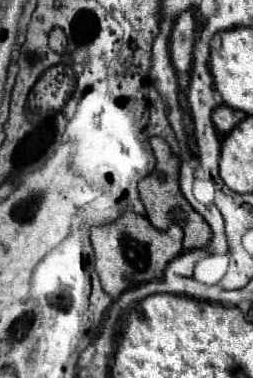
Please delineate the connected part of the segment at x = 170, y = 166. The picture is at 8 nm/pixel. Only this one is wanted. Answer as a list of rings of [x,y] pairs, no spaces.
[[[153,137],[151,139],[151,147],[153,147],[153,153],[157,157],[157,169],[145,177],[143,181],[139,181],[139,195],[141,195],[141,201],[147,209],[147,219],[159,229],[159,231],[167,231],[169,225],[179,225],[185,233],[185,239],[183,239],[183,247],[185,251],[193,251],[193,249],[205,249],[211,241],[211,227],[207,225],[207,221],[187,203],[187,199],[183,197],[181,193],[181,187],[179,187],[179,159],[173,155],[171,147],[159,139],[159,137]]]

